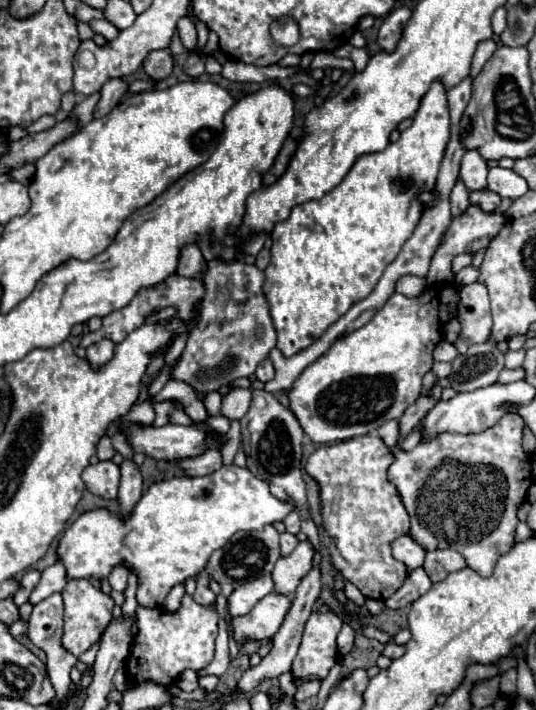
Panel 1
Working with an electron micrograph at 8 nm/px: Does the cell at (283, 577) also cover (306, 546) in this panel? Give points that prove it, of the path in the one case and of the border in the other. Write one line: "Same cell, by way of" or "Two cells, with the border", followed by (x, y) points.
Same cell, by way of (299, 563)

